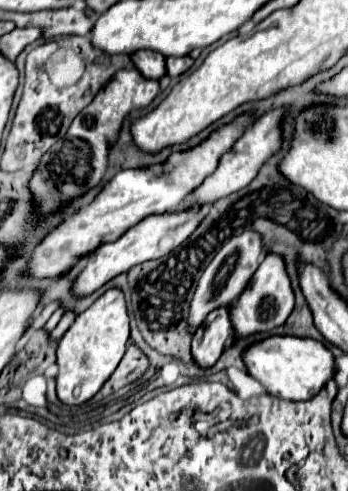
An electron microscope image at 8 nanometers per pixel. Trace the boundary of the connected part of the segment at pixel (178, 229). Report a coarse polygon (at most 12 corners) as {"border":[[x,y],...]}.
{"border":[[201,210],[149,216],[99,246],[73,280],[89,296],[135,264],[167,256]]}

